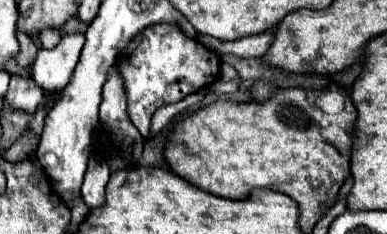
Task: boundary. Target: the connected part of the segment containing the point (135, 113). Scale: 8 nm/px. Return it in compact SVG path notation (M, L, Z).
M175 23L151 25L117 55L115 61L127 93L127 113L143 137L149 135L153 113L169 103L177 103L187 95L213 85L219 79L221 57L187 37Z

